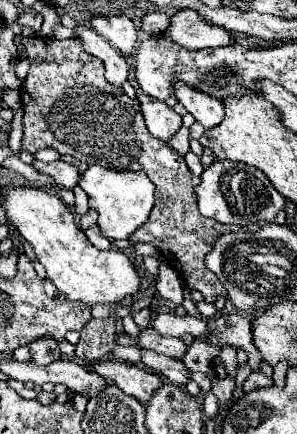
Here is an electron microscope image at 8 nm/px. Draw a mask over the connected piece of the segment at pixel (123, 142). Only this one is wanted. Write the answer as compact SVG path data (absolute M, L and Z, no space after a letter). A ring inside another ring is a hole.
M22 35L22 45L30 63L22 83L22 149L34 155L44 147L52 147L60 155L72 155L88 165L148 173L158 187L158 203L154 205L150 219L130 237L130 243L134 245L142 241L154 245L168 265L180 273L184 285L200 291L206 303L226 297L226 289L218 283L218 277L206 269L204 255L218 235L234 232L236 226L220 225L218 221L200 215L194 193L200 177L190 173L178 151L150 135L138 99L128 97L124 89L118 89L116 85L108 85L102 61L86 55L74 39L58 41L50 37Z

